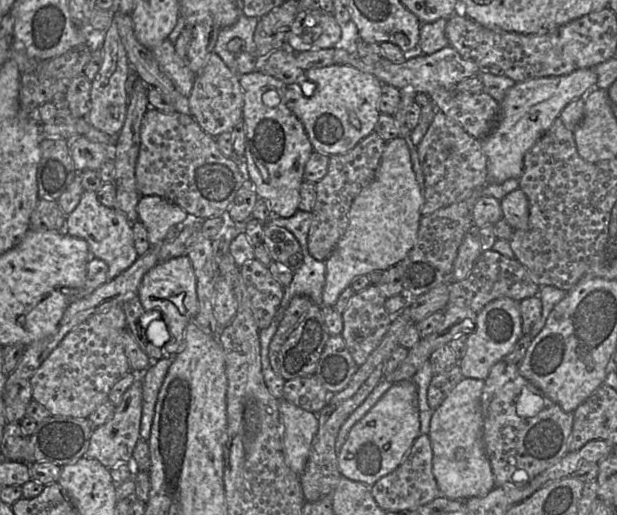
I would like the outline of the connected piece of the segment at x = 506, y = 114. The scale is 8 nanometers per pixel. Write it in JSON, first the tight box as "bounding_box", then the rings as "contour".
{"bounding_box":[481,68,597,184],"contour":[[[582,68],[568,75],[548,76],[516,82],[509,88],[499,104],[498,121],[493,131],[481,140],[482,150],[487,158],[487,183],[501,184],[507,179],[519,180],[523,171],[523,159],[526,152],[551,127],[566,105],[576,99],[585,98],[587,93],[596,88],[597,75],[592,68]]]}

